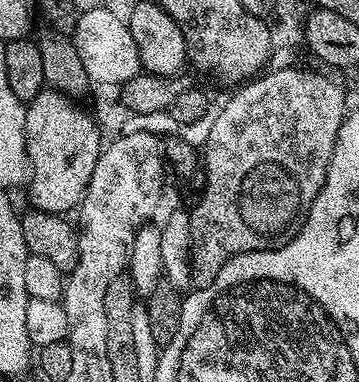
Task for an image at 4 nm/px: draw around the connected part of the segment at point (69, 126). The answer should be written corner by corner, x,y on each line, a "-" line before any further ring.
49,87
26,104
23,134
29,166
27,188
30,206
38,212
60,216
71,209
76,210
82,204
93,168
102,152
94,116
77,105
72,98

